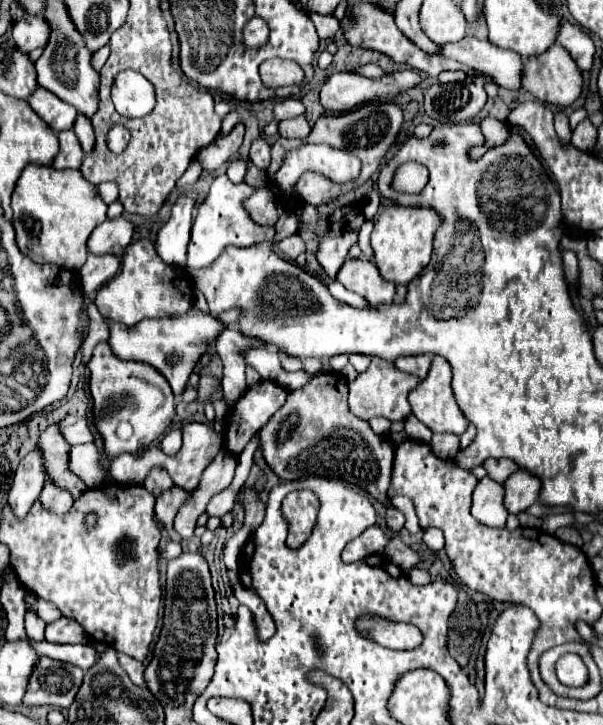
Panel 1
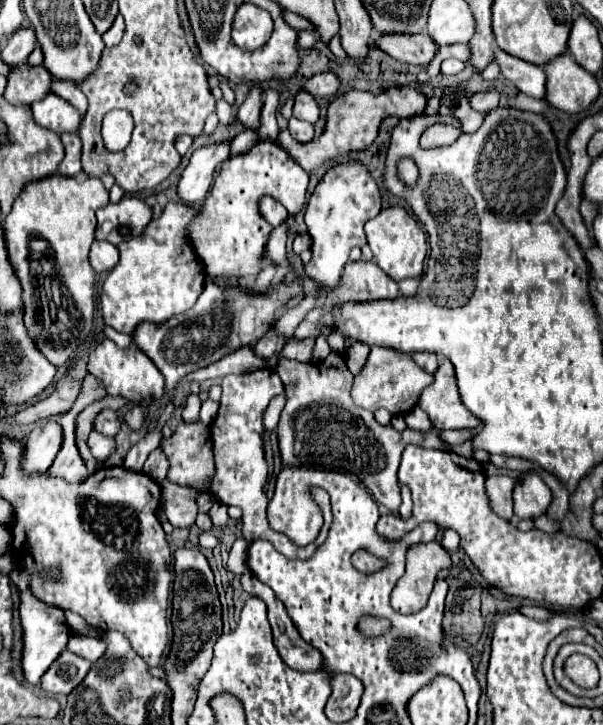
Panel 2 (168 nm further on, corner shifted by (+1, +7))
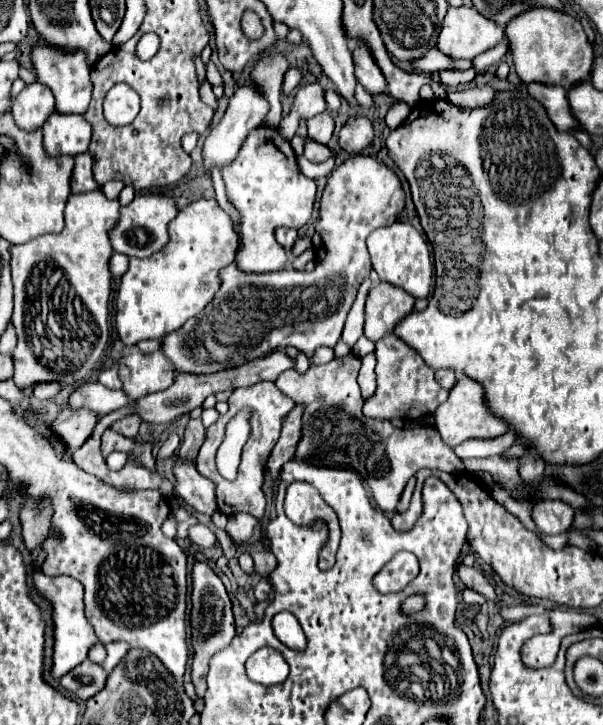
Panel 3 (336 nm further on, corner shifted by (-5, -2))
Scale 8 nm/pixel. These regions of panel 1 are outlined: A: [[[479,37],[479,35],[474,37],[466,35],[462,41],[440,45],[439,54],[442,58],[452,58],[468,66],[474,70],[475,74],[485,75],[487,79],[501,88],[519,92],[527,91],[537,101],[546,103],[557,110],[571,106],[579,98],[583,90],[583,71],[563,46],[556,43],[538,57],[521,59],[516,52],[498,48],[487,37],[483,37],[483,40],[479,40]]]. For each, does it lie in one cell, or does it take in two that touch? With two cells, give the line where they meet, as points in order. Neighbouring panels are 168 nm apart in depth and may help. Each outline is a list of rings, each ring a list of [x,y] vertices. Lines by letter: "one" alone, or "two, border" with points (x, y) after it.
A: two, border (524, 59), (521, 78), (522, 89)

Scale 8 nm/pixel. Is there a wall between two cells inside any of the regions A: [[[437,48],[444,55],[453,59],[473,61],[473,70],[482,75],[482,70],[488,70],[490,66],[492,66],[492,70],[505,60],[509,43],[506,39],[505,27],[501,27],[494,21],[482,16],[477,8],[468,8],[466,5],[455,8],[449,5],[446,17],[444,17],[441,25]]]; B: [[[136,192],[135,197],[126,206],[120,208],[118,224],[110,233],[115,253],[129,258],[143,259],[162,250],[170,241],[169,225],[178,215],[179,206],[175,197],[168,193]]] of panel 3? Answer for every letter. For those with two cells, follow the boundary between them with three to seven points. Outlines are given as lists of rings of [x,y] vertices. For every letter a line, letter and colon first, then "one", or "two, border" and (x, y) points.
A: two, border (505, 39), (488, 50), (472, 60)
B: one

